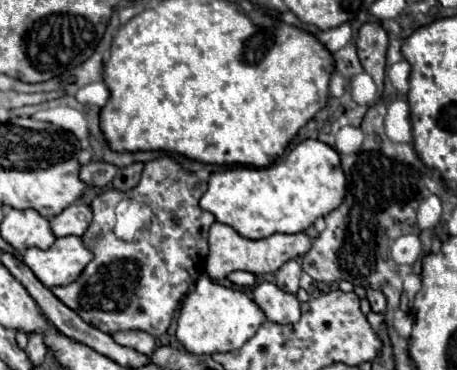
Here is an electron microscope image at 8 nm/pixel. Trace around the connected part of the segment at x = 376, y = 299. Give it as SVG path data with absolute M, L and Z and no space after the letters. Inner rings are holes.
M367 289L367 299L369 299L369 303L371 303L371 311L375 311L375 313L385 313L387 301L385 301L385 297L383 297L381 291Z

